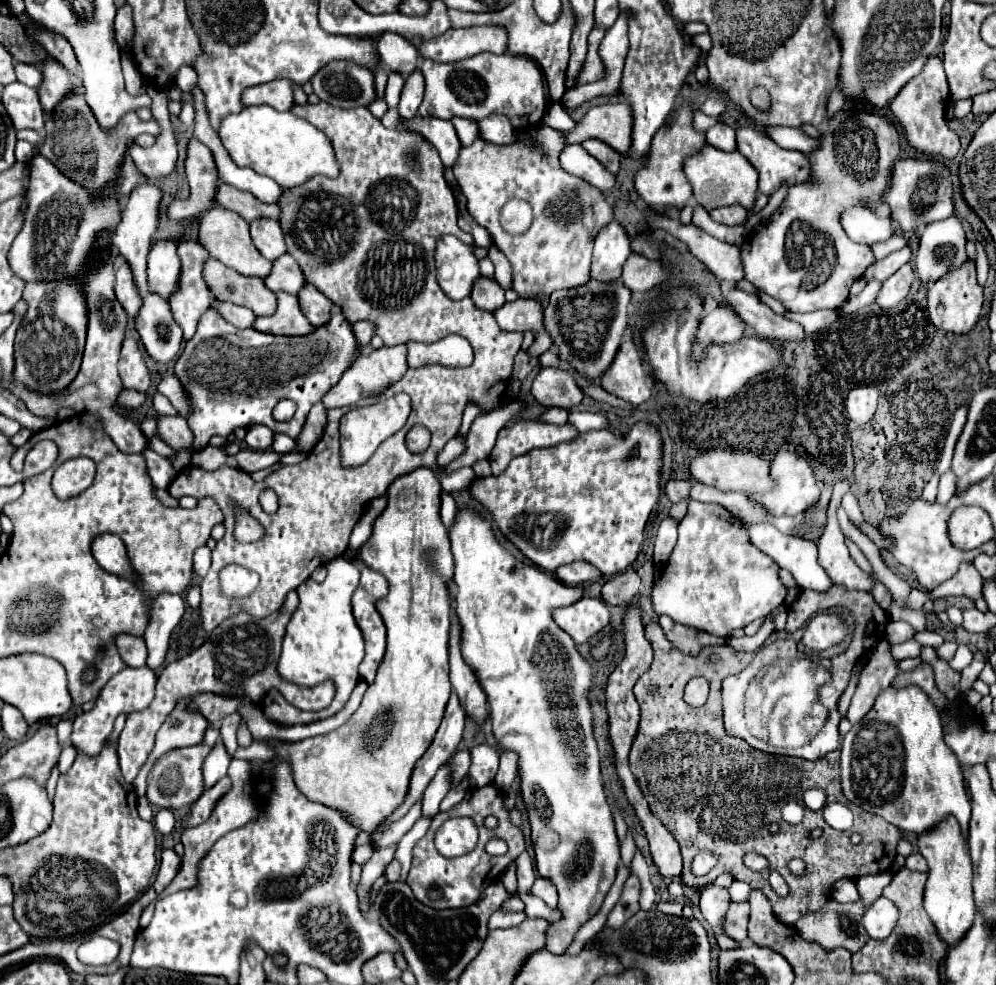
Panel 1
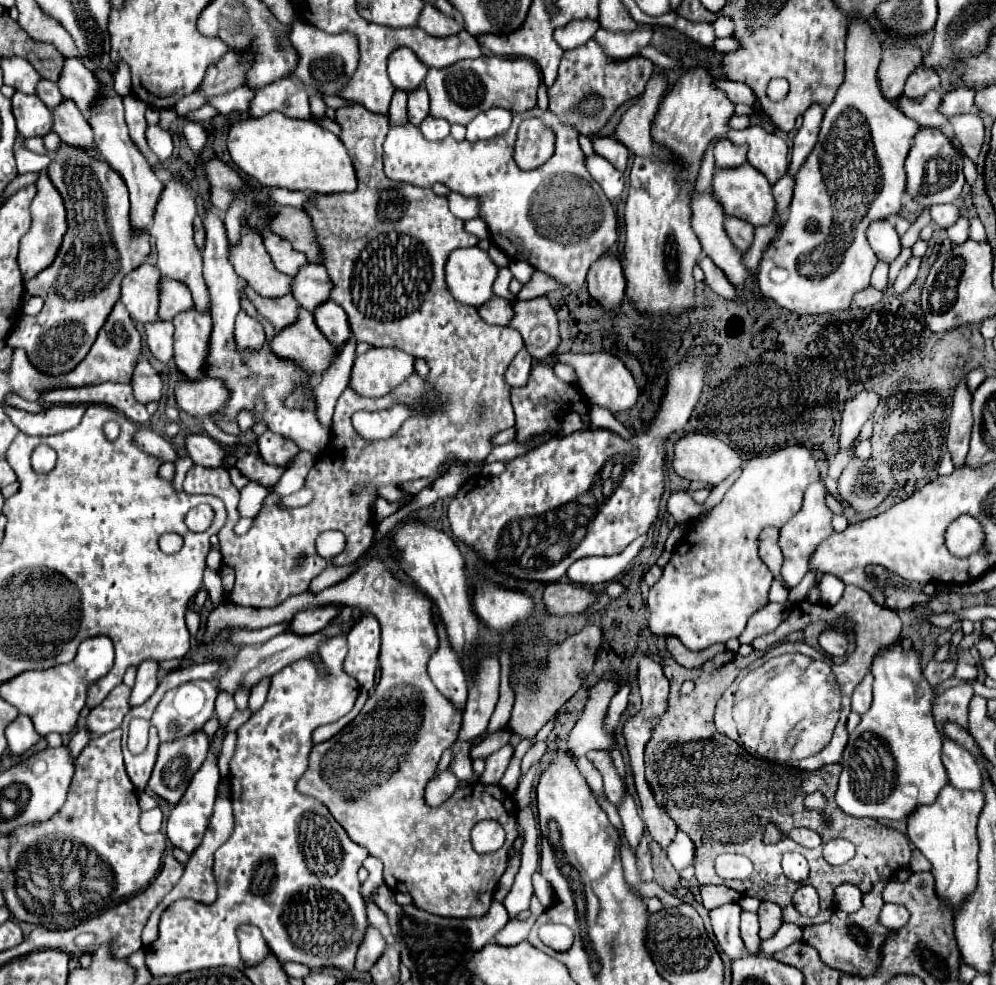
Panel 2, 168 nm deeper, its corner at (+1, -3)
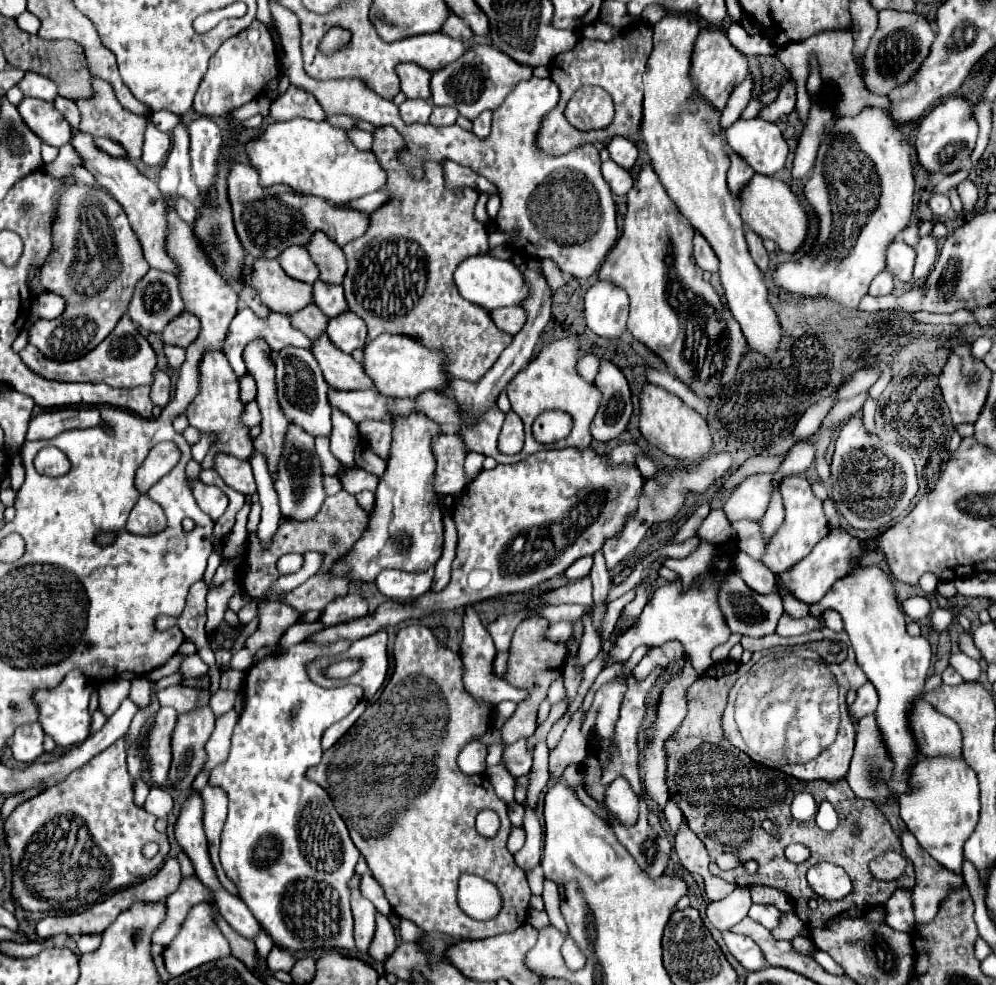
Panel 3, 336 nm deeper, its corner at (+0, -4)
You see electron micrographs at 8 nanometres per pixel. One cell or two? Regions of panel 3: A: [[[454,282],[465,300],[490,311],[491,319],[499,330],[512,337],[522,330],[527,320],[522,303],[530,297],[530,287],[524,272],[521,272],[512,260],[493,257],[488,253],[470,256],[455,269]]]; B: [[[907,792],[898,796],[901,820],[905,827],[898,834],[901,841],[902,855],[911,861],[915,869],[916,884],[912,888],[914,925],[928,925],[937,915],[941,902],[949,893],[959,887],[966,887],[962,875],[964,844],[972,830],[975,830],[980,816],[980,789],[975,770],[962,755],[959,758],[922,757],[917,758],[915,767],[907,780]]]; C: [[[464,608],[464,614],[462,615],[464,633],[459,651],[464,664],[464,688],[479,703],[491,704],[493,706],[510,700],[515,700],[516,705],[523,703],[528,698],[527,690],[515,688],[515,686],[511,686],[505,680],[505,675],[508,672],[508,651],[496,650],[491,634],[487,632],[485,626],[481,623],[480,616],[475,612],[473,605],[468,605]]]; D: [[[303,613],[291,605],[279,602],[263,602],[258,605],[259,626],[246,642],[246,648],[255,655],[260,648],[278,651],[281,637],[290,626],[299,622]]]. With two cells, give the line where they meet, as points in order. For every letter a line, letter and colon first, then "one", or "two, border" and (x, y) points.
A: two, border (521, 306), (498, 307), (490, 311)
B: two, border (906, 828), (933, 858), (950, 871), (961, 874)
C: two, border (498, 651), (492, 659), (491, 669), (496, 677), (504, 679)
D: one

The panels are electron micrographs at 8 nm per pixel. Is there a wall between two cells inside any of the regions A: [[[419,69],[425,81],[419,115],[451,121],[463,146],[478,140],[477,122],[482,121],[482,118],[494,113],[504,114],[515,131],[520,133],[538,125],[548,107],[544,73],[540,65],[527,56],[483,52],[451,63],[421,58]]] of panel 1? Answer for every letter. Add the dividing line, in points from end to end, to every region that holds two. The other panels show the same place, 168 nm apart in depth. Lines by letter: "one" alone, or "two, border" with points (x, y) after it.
A: two, border (450, 120), (457, 116), (467, 117), (476, 122)

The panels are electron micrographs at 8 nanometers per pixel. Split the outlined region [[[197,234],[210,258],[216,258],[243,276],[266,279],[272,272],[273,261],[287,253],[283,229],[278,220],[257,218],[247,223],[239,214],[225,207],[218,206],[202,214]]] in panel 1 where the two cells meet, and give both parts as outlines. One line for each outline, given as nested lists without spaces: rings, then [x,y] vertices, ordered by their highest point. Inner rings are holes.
[[[216,207],[208,210],[207,213],[199,217],[198,239],[207,249],[210,258],[216,258],[224,266],[239,272],[243,276],[266,279],[271,274],[273,261],[267,260],[253,244],[250,235],[250,223],[244,218],[225,207]]]
[[[257,218],[250,223],[253,244],[267,260],[275,261],[287,253],[283,229],[278,220]]]

